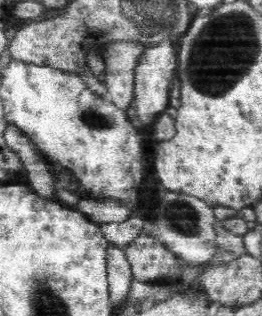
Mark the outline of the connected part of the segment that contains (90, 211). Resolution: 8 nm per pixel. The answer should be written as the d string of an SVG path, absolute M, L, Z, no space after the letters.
M81 197L73 209L79 210L95 224L124 223L131 217L131 209L125 203L119 203L115 198L93 200Z

